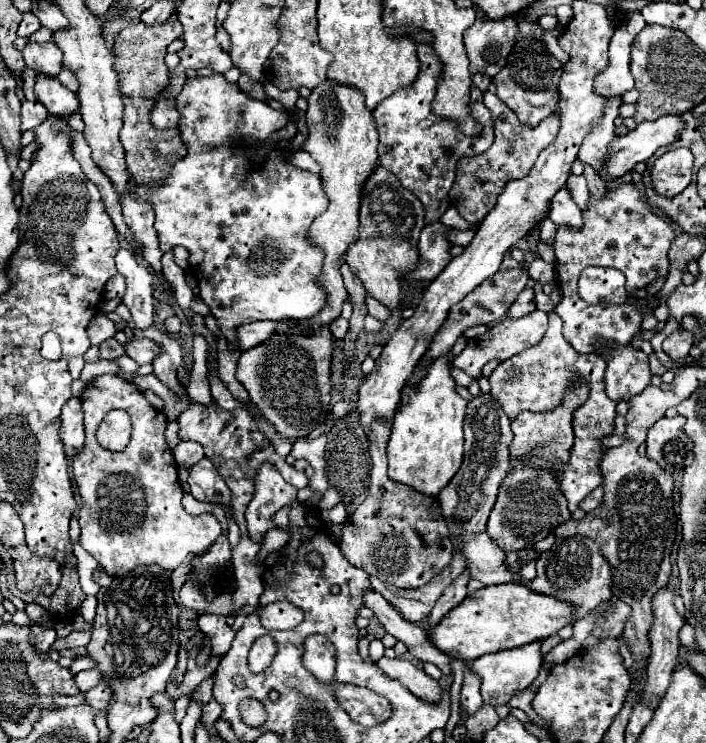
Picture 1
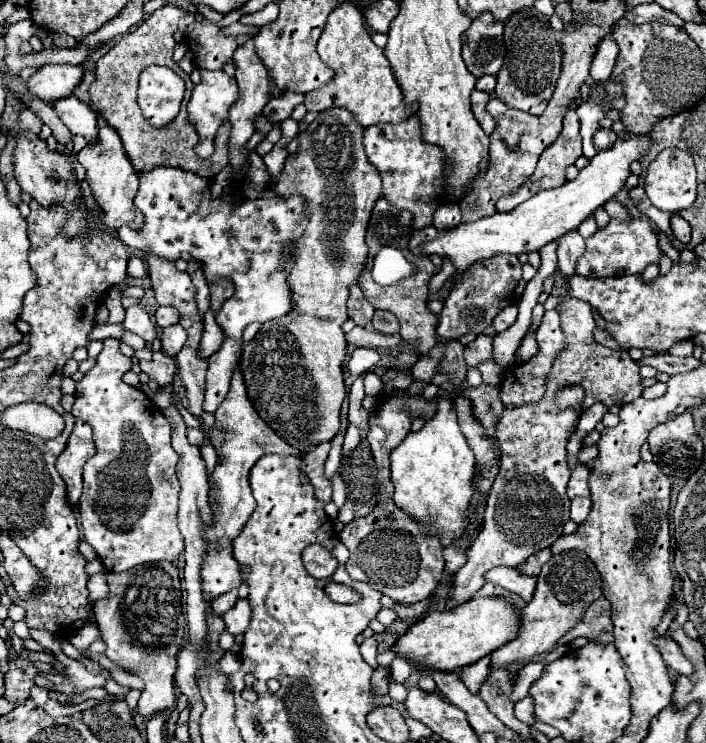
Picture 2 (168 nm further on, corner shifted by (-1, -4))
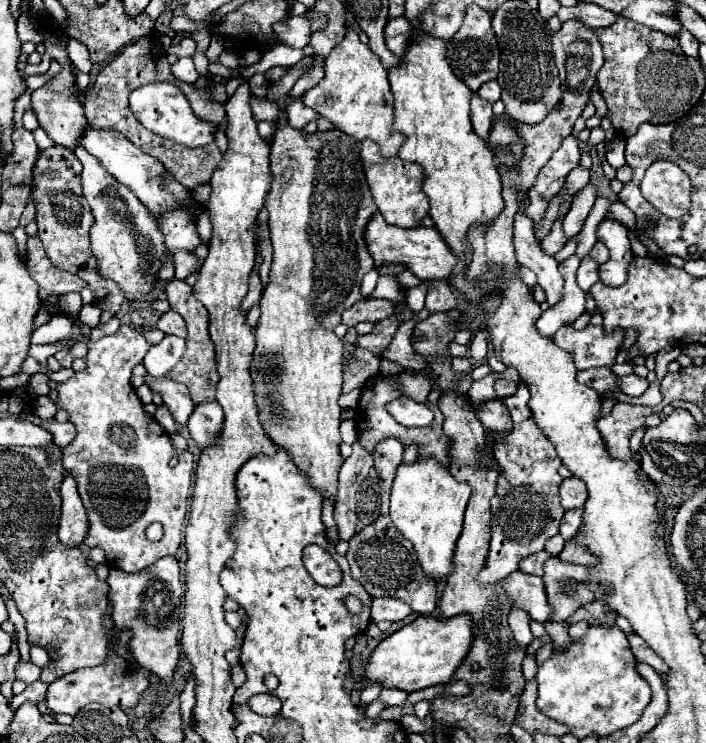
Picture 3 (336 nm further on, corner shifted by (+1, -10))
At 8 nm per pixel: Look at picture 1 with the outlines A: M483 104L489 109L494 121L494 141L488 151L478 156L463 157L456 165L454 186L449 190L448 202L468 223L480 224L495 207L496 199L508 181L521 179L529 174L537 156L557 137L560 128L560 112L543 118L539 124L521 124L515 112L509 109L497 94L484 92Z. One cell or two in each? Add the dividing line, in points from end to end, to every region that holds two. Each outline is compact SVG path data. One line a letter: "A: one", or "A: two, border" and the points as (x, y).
A: one

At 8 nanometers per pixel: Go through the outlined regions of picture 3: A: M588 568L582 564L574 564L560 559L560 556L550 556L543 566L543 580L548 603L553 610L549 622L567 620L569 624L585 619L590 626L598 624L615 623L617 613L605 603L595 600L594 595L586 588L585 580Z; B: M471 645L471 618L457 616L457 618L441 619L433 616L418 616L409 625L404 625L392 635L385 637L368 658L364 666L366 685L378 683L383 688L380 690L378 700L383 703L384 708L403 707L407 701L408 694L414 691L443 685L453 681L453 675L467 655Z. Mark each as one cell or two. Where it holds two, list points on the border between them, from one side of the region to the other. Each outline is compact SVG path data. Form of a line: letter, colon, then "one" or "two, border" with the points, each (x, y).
A: two, border (594, 600), (581, 606), (568, 620)
B: two, border (383, 688), (399, 688), (409, 693)

